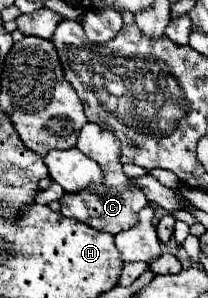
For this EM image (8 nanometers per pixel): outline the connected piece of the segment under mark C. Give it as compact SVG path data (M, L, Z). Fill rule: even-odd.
M88 122L78 134L76 148L80 152L84 152L86 156L90 156L94 162L98 162L98 166L102 168L102 174L104 174L102 188L98 188L98 192L70 192L70 194L66 192L60 198L60 206L62 206L60 214L66 218L76 218L90 228L96 228L100 232L108 232L112 236L136 226L138 212L148 204L148 200L146 200L146 196L142 196L142 192L138 192L138 188L130 188L130 180L122 172L118 138L114 138L112 132L104 130L102 126Z

